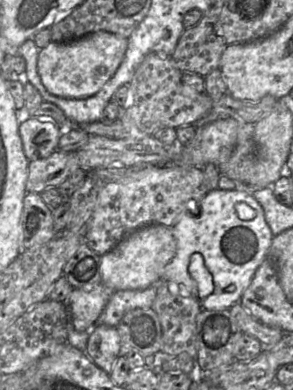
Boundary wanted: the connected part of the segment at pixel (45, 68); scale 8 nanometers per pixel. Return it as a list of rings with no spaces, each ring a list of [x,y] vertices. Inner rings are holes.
[[[97,31],[68,41],[53,42],[39,50],[37,71],[46,90],[61,98],[85,99],[96,94],[120,66],[128,39]]]

